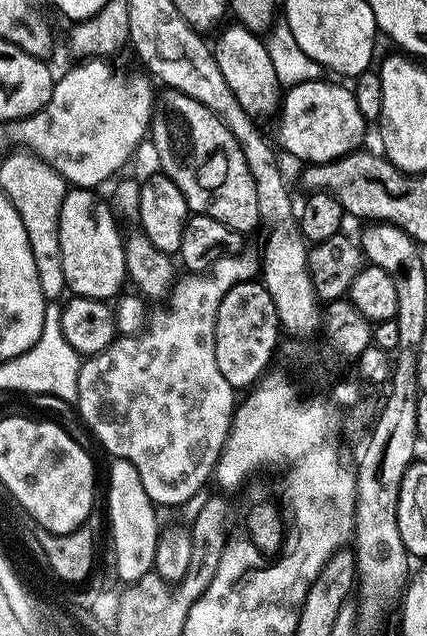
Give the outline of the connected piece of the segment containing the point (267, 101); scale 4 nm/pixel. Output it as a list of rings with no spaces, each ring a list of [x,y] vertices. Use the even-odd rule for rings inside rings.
[[[232,24],[217,38],[217,46],[212,47],[215,60],[219,64],[219,72],[223,72],[223,80],[235,92],[235,100],[243,104],[243,112],[254,116],[278,113],[283,101],[283,87],[275,76],[275,67],[271,64],[271,56],[267,56],[264,41],[246,26]]]

